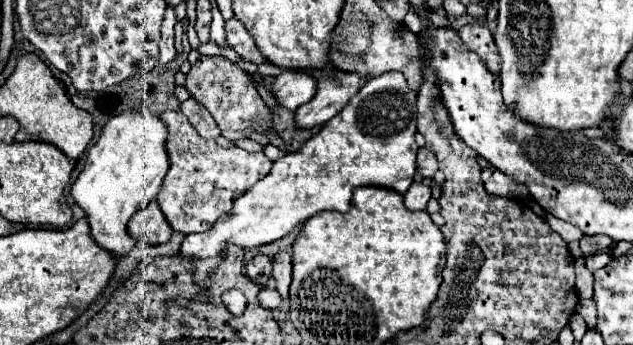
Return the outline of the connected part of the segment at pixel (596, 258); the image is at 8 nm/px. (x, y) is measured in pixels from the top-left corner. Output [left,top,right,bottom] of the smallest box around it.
[585,252,611,273]

